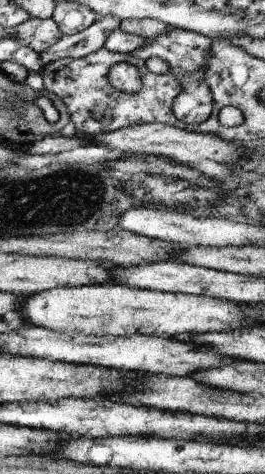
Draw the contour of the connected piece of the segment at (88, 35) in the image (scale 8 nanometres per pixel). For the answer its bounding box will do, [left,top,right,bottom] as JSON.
[38,16,121,65]

